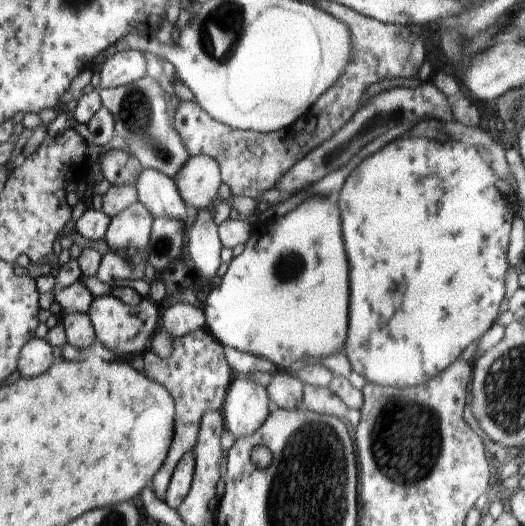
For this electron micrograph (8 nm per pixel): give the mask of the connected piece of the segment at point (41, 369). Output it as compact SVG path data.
M33 337L21 348L16 376L32 379L46 373L55 362L52 346L41 337Z

